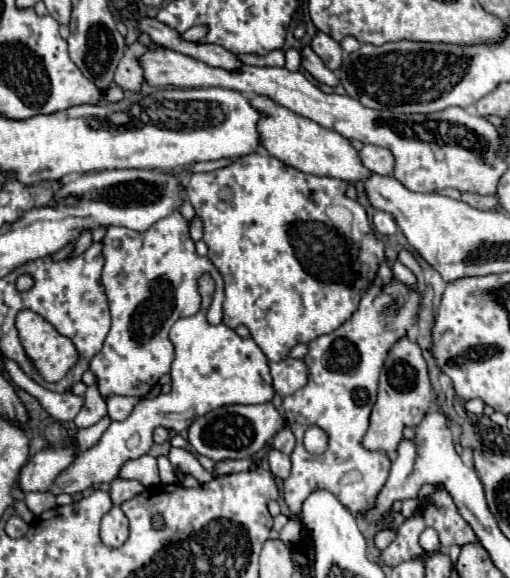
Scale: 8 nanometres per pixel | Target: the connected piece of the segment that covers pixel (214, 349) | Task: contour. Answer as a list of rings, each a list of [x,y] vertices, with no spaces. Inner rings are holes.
[[[197,314],[189,318],[179,318],[171,328],[169,338],[175,346],[175,360],[171,364],[171,386],[173,386],[171,392],[159,394],[155,398],[141,398],[127,420],[111,422],[101,440],[93,448],[81,452],[73,460],[73,464],[55,478],[49,490],[53,496],[59,494],[73,496],[77,492],[89,490],[93,484],[109,484],[111,480],[115,480],[125,460],[135,460],[149,452],[149,448],[153,446],[155,426],[181,432],[189,428],[193,418],[203,416],[205,412],[211,412],[219,406],[263,404],[273,398],[267,358],[253,342],[253,338],[239,338],[235,330],[227,328],[225,324],[211,326],[207,324],[205,316]]]

